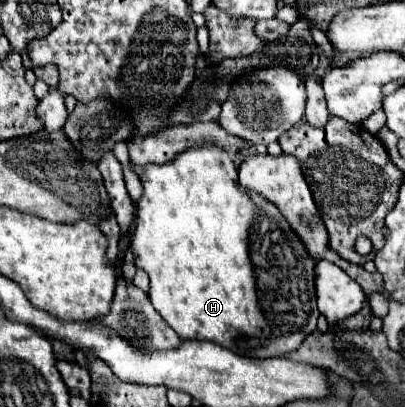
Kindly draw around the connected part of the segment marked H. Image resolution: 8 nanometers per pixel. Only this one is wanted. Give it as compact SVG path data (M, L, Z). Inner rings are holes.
M213 145L195 147L165 165L145 167L141 181L145 191L137 203L131 249L135 265L151 277L149 299L169 327L185 341L219 341L233 353L255 359L283 357L299 349L303 339L317 329L317 261L309 257L273 203L241 189L229 155Z

